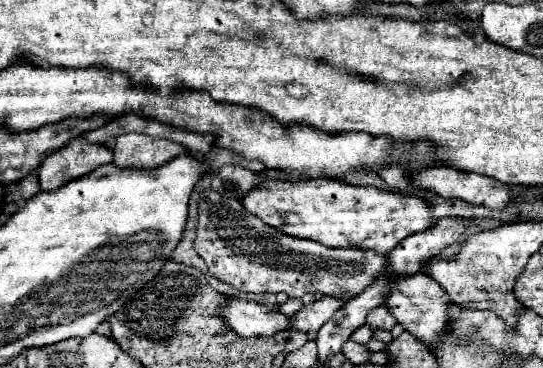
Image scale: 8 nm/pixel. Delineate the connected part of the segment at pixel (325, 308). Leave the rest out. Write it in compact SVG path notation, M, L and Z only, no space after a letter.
M322 297L322 299L316 299L310 305L304 305L298 313L294 313L290 317L294 321L294 325L290 329L292 331L302 331L302 333L316 333L322 327L322 323L326 323L328 319L332 319L332 315L340 307L344 307L344 303L340 305L338 301L340 299Z

